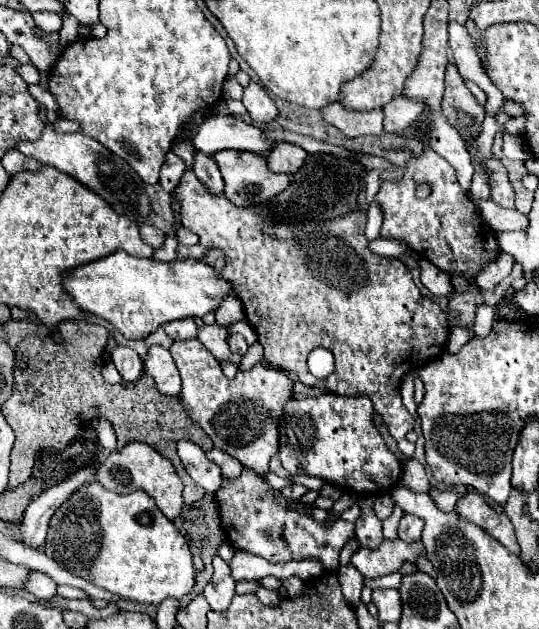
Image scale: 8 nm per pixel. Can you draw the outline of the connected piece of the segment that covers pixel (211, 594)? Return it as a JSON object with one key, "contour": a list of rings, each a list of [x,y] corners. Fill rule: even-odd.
{"contour":[[[214,555],[214,575],[204,587],[204,597],[208,599],[212,611],[224,611],[230,605],[234,597],[234,587],[236,581],[230,575],[230,565],[220,555]]]}

